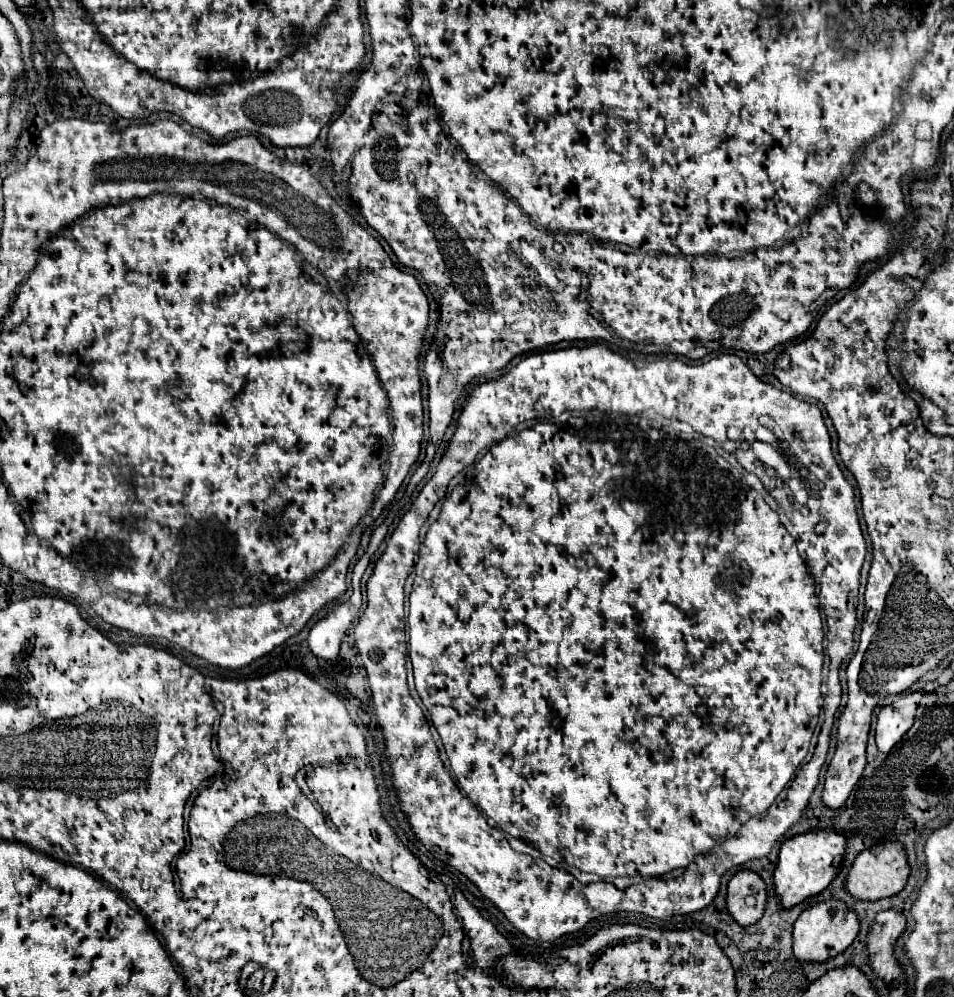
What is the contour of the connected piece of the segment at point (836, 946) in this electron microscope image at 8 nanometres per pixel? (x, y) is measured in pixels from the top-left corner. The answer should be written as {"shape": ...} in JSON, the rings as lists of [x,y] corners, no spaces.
{"shape":[[[827,899],[821,903],[815,903],[807,907],[799,919],[795,921],[795,933],[793,933],[793,953],[795,957],[805,963],[805,961],[815,961],[823,963],[839,953],[843,953],[853,939],[859,933],[859,917],[853,909],[849,909],[843,901],[837,899]]]}

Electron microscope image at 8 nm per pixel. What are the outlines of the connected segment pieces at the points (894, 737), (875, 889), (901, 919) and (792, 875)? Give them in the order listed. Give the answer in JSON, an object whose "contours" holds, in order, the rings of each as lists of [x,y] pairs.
{"contours":[[[[907,695],[905,699],[899,699],[879,711],[875,739],[881,753],[889,753],[911,729],[915,709],[917,709],[915,695]]],[[[885,843],[885,845],[877,845],[873,849],[865,849],[863,853],[857,855],[857,859],[847,875],[845,887],[855,899],[877,901],[883,897],[897,895],[905,887],[909,873],[911,873],[911,869],[909,869],[909,861],[907,861],[907,853],[903,849],[903,845],[901,843]]],[[[881,911],[875,917],[871,933],[867,937],[867,951],[873,971],[885,981],[895,981],[903,975],[903,967],[895,959],[895,943],[903,935],[907,919],[899,911]]],[[[813,829],[787,839],[781,845],[779,863],[775,869],[775,891],[783,907],[793,907],[807,897],[821,893],[839,873],[841,861],[845,859],[845,837],[837,829]]]]}

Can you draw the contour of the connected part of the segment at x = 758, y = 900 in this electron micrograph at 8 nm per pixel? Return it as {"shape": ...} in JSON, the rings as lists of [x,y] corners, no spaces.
{"shape":[[[737,871],[727,887],[727,909],[739,925],[757,923],[767,907],[767,885],[755,871]]]}

